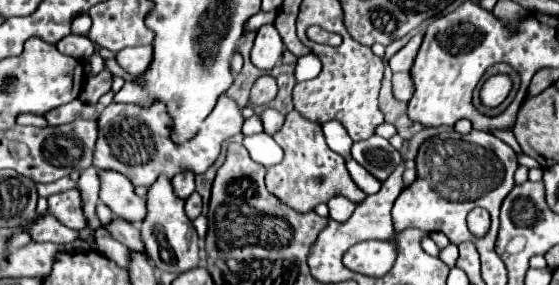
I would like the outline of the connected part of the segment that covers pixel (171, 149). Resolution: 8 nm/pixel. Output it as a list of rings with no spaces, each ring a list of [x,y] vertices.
[[[221,94],[217,102],[223,102],[221,110],[217,110],[217,116],[213,108],[213,114],[209,114],[203,122],[203,128],[185,144],[175,144],[171,140],[171,116],[159,102],[147,108],[135,104],[109,104],[97,120],[99,138],[93,154],[93,166],[99,170],[121,172],[133,182],[133,186],[147,188],[155,184],[159,174],[171,180],[175,174],[185,170],[191,170],[193,174],[207,172],[207,168],[213,166],[213,162],[219,158],[221,144],[227,140],[227,136],[233,138],[233,134],[239,134],[244,122],[239,106],[227,94]]]

